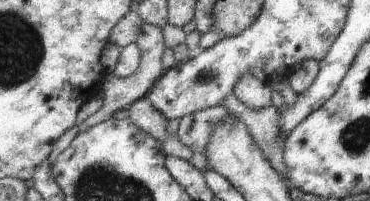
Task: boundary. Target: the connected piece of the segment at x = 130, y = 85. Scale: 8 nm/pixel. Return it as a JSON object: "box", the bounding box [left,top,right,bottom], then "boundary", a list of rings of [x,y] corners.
{"box":[57,25,166,149],"boundary":[[[152,25],[146,32],[141,33],[137,39],[136,45],[141,51],[142,61],[140,69],[132,77],[128,79],[118,79],[113,73],[107,75],[105,79],[105,86],[102,87],[104,91],[103,105],[99,111],[87,118],[84,122],[74,126],[67,131],[62,137],[61,141],[57,143],[59,149],[67,149],[69,145],[83,132],[90,129],[92,126],[105,122],[108,118],[112,118],[113,113],[119,110],[129,108],[134,102],[146,98],[149,91],[156,85],[156,82],[165,74],[166,70],[163,67],[163,53],[165,53],[166,42],[163,35],[163,29]]]}

